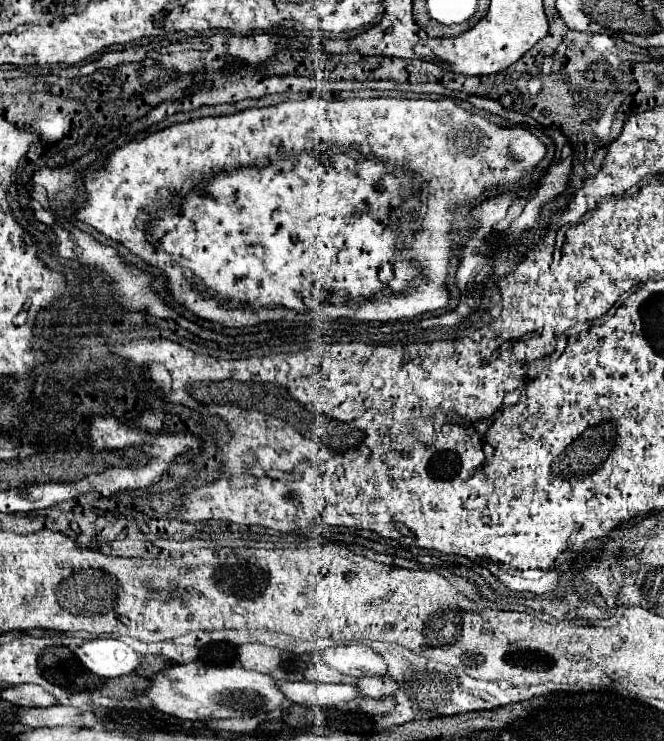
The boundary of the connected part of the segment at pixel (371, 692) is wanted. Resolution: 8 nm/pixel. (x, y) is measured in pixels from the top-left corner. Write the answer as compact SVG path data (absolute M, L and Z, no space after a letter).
M364 676L358 678L354 684L362 696L370 696L370 698L384 698L394 694L394 682L388 676Z

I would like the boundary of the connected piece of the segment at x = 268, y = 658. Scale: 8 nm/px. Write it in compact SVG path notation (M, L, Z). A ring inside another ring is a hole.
M242 644L238 646L238 660L244 668L256 670L262 674L270 674L274 668L278 668L282 652L278 648L270 648L264 644Z

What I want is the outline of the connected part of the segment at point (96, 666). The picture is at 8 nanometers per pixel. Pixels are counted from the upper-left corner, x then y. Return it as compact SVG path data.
M94 638L74 650L78 660L100 678L116 678L138 668L140 656L122 640Z

